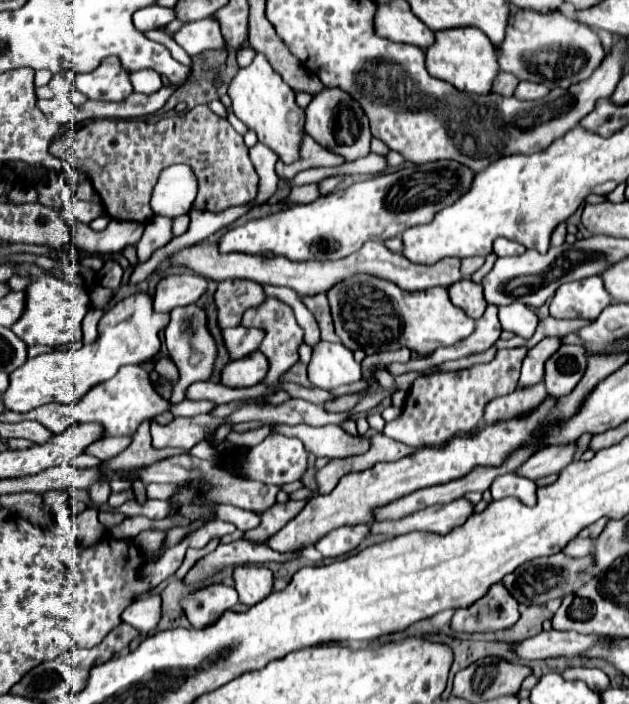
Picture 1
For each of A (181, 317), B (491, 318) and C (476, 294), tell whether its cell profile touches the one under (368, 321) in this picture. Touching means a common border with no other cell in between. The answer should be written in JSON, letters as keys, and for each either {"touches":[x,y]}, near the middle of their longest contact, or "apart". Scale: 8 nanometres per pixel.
{"A":"apart","B":{"touches":[449,345]},"C":{"touches":[459,307]}}

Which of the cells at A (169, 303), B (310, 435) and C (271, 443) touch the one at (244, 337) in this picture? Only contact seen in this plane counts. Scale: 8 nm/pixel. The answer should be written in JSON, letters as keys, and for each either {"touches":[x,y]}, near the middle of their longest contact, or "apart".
{"A":"apart","B":"apart","C":"apart"}

